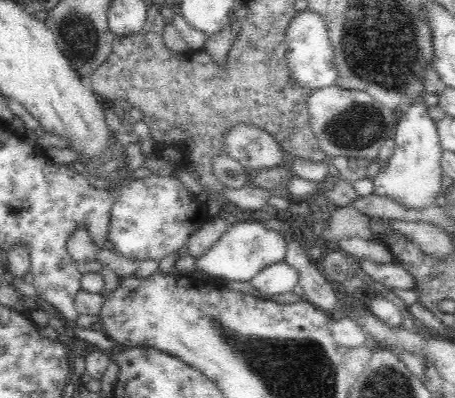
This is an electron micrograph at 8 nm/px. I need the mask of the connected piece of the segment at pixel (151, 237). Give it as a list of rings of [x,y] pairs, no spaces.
[[[157,174],[132,178],[115,196],[106,247],[127,259],[159,263],[172,253],[178,253],[210,218],[206,203],[201,203],[179,179]]]

